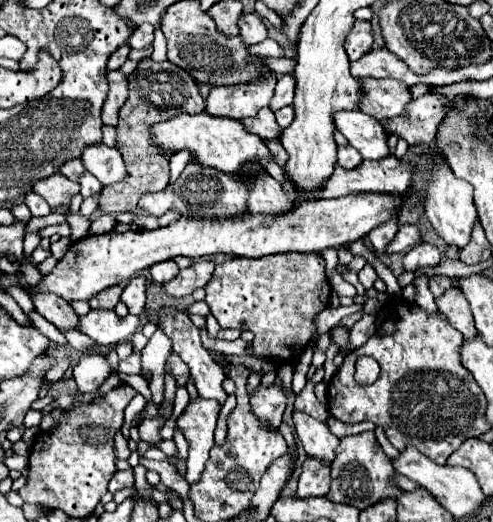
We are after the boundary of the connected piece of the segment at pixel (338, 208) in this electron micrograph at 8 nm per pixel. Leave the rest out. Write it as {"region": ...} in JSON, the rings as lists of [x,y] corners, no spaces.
{"region":[[[352,193],[342,199],[338,197],[330,201],[302,201],[294,209],[280,215],[244,213],[224,219],[180,217],[178,221],[152,231],[144,229],[126,231],[122,235],[88,235],[70,245],[64,259],[56,263],[52,273],[44,277],[38,289],[50,289],[66,301],[90,301],[90,297],[94,297],[102,289],[120,285],[132,279],[142,269],[166,259],[174,259],[178,255],[184,255],[188,259],[200,259],[216,253],[226,253],[232,257],[264,257],[288,251],[320,253],[328,247],[338,249],[340,245],[362,239],[382,221],[388,221],[390,213],[394,213],[394,209],[398,209],[402,203],[404,201],[398,195]]]}

